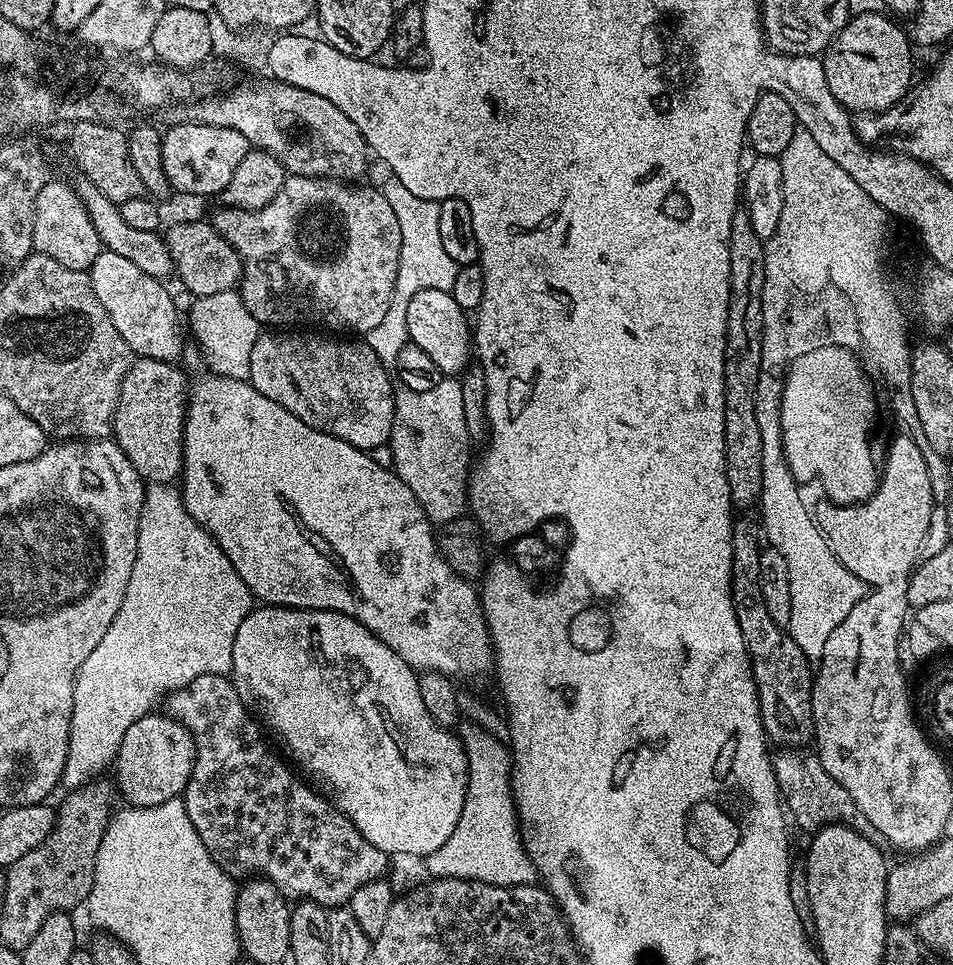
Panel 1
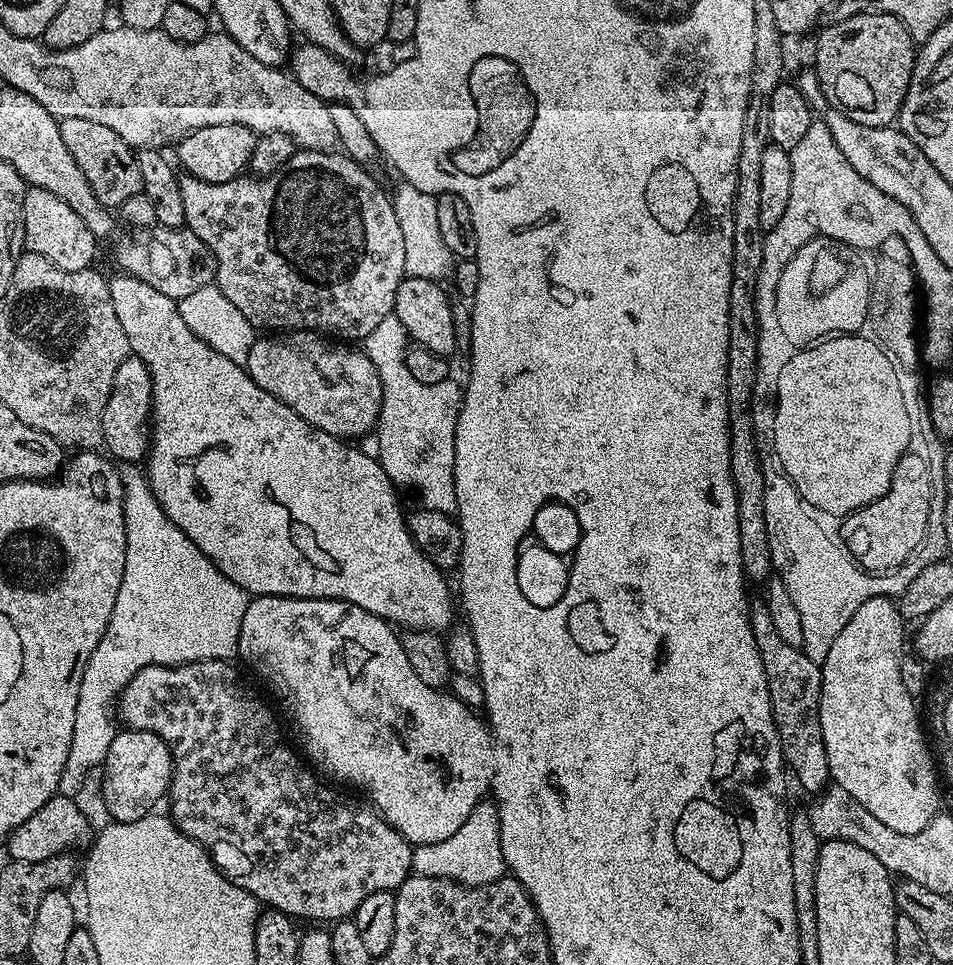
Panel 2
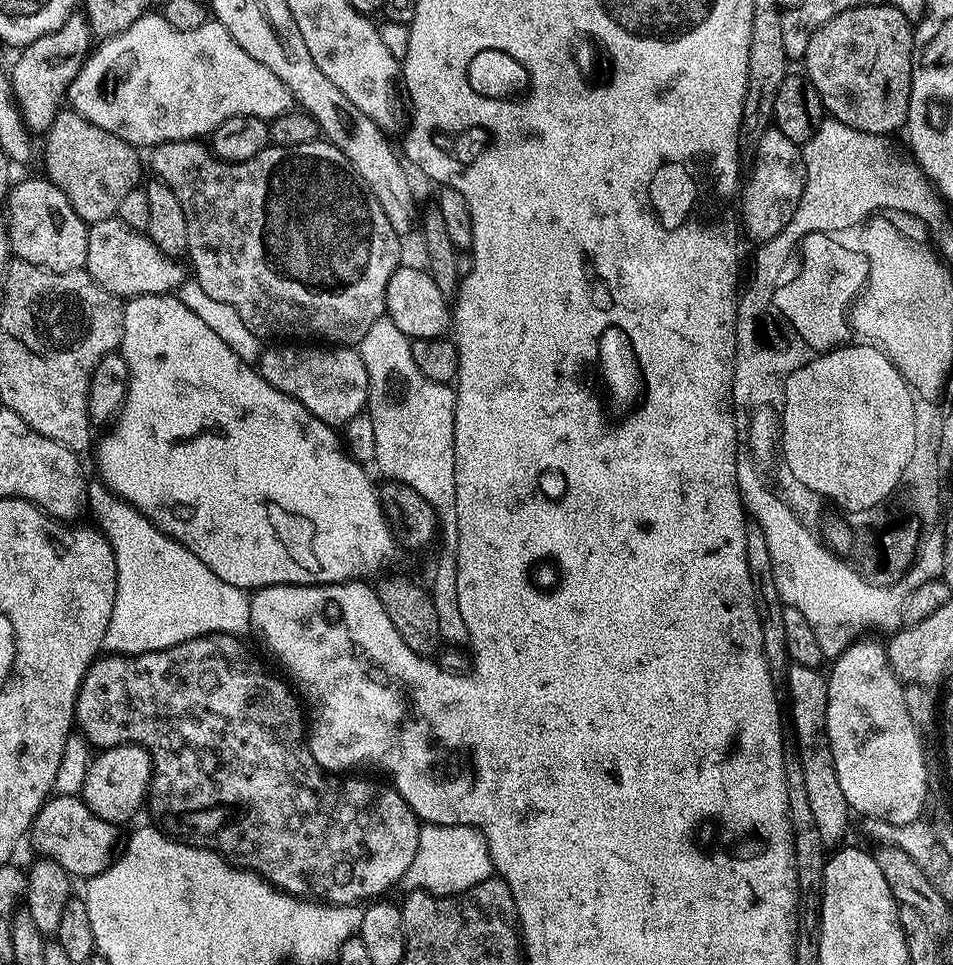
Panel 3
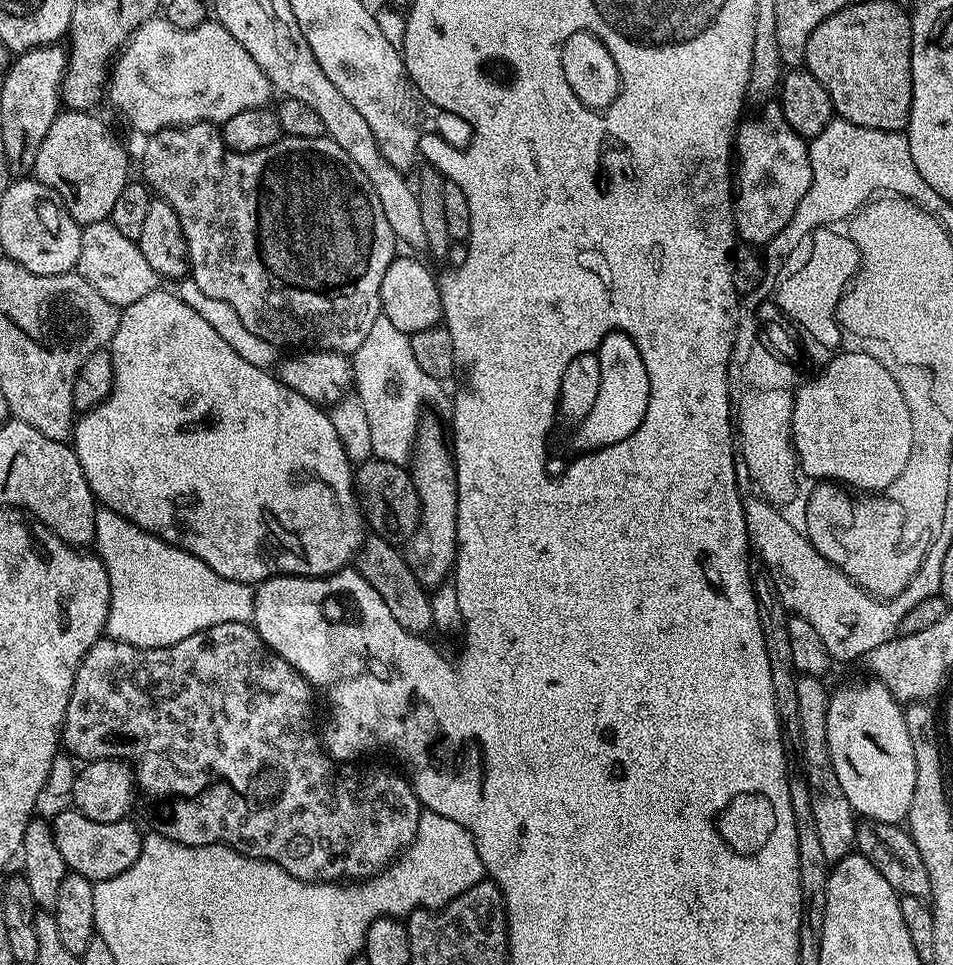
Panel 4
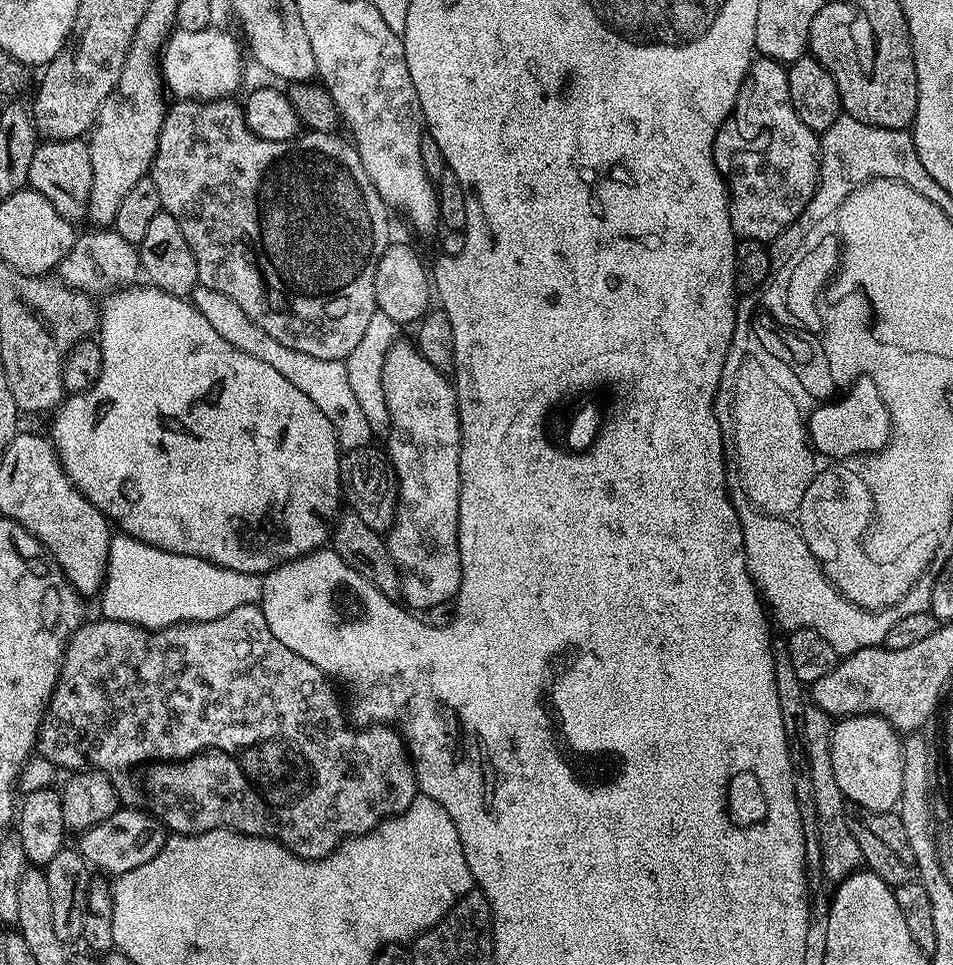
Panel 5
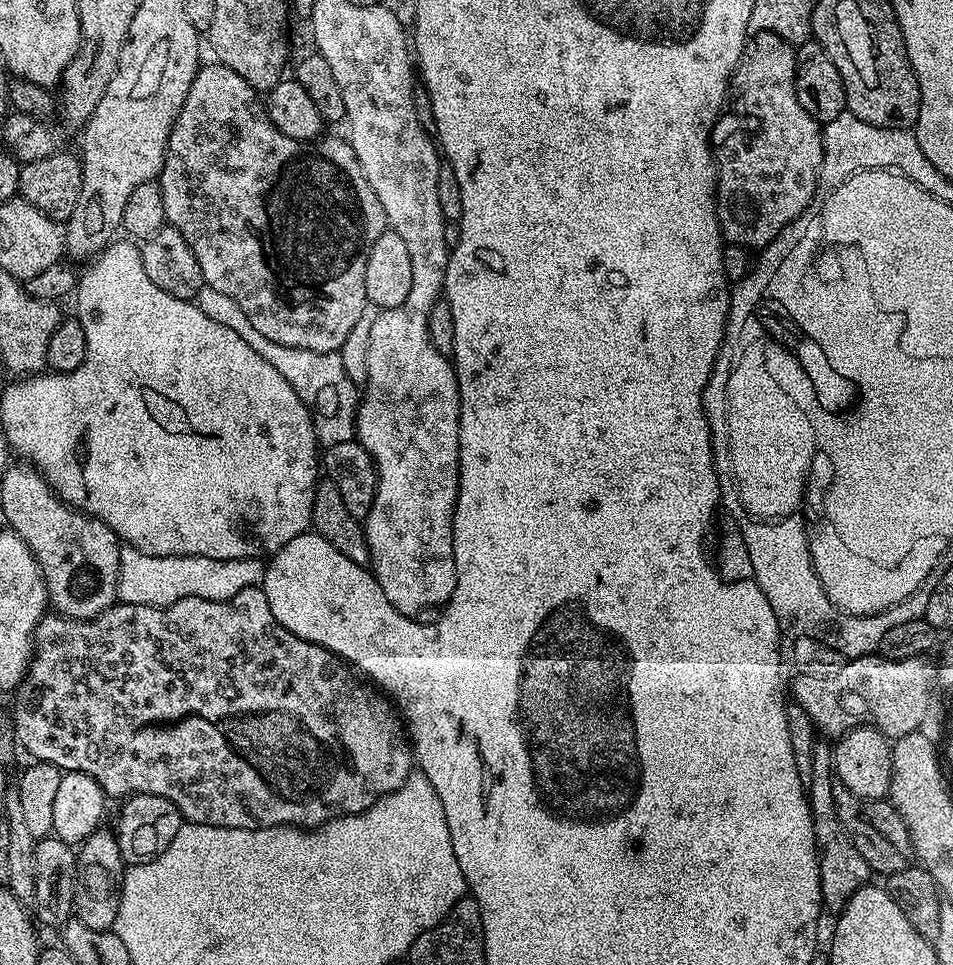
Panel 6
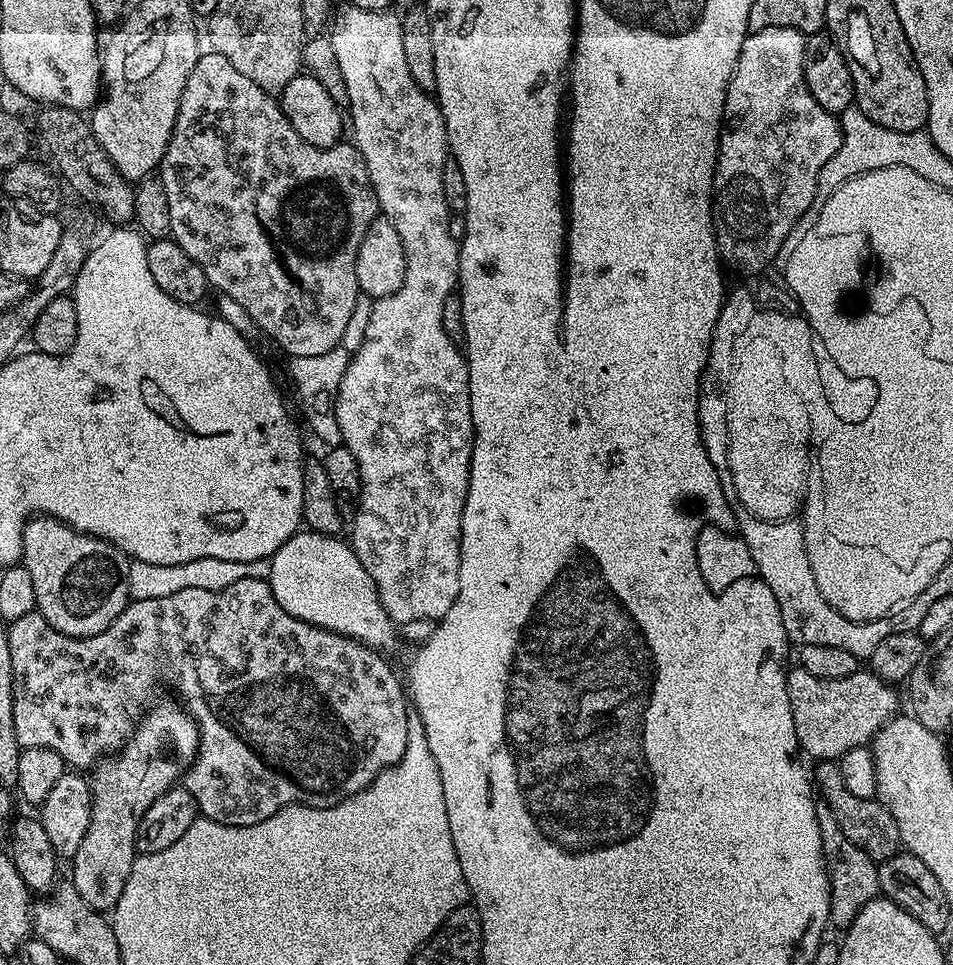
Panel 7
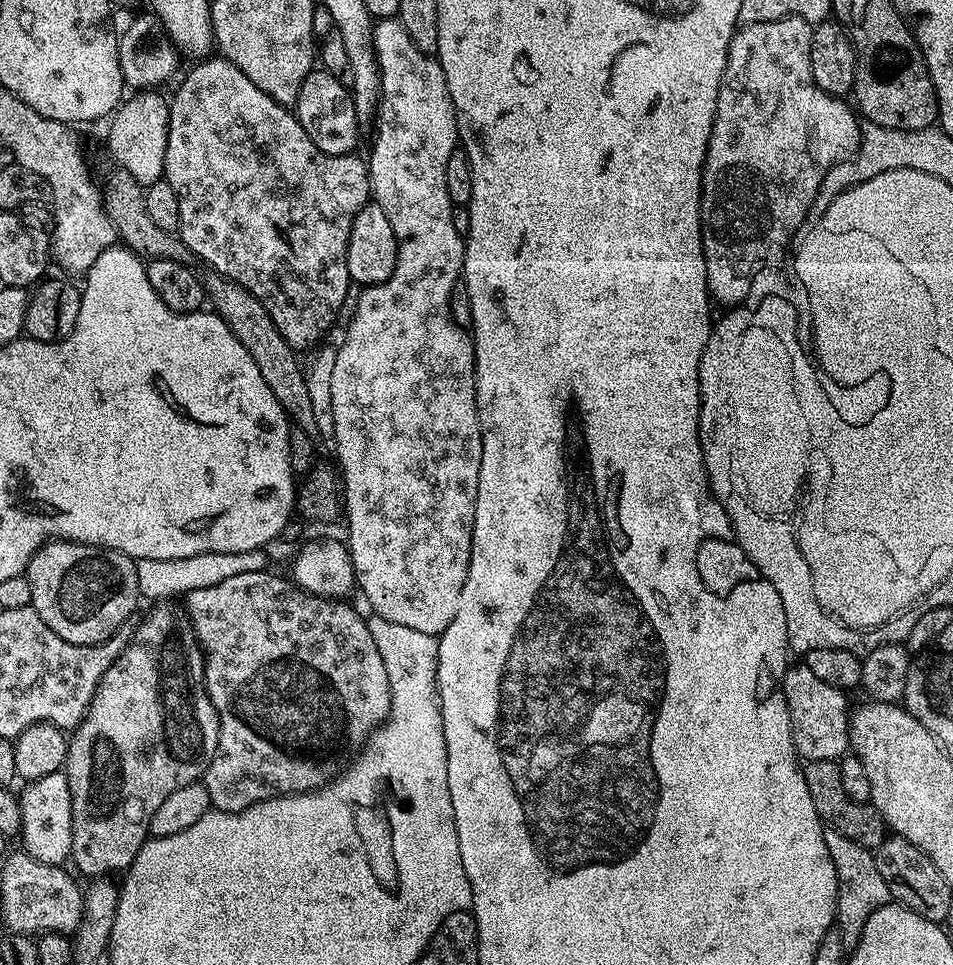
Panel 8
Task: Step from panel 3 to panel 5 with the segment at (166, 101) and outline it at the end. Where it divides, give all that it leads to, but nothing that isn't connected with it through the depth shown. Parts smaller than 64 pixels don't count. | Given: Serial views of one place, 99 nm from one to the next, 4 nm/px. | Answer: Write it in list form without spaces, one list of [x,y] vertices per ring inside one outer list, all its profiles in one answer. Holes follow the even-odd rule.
[[[219,26],[193,32],[173,31],[159,55],[162,84],[180,102],[203,102],[235,97],[240,88],[244,64],[240,61],[242,44]]]

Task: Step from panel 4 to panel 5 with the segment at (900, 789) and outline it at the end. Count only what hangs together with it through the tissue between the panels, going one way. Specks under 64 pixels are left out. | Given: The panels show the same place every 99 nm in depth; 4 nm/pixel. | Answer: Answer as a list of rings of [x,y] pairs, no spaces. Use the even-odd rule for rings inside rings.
[[[875,714],[837,719],[832,729],[830,762],[834,762],[834,779],[838,781],[838,790],[842,790],[848,804],[857,804],[875,812],[891,812],[899,805],[903,788],[902,736],[889,720]]]

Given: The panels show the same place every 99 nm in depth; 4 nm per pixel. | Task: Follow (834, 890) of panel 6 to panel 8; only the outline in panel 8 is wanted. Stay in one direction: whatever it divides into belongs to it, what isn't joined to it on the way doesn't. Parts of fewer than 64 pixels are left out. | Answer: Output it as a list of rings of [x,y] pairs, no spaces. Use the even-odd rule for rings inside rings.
[[[835,830],[825,831],[824,841],[826,848],[830,850],[830,858],[834,862],[834,870],[838,878],[835,923],[845,937],[859,937],[870,914],[874,914],[874,910],[878,910],[893,899],[892,891],[888,888],[886,878],[882,878],[876,865],[875,855],[869,849],[863,848],[858,842],[846,838]]]

